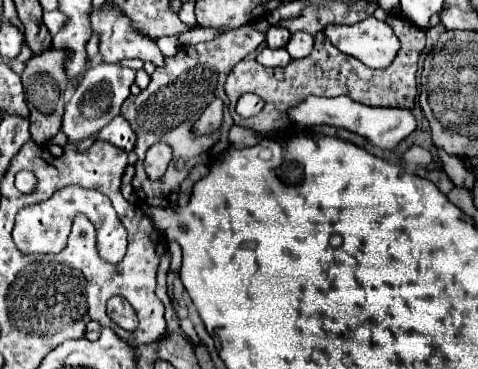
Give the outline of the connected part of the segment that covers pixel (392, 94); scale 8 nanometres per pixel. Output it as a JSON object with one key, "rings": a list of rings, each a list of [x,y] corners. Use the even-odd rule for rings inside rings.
{"rings":[[[397,16],[397,38],[401,42],[401,50],[395,60],[383,68],[373,70],[361,64],[357,58],[343,54],[333,46],[323,32],[315,35],[313,52],[307,58],[291,60],[285,68],[265,68],[255,60],[241,60],[229,74],[225,92],[229,96],[229,112],[235,124],[251,128],[259,134],[291,134],[295,128],[287,118],[287,108],[299,104],[305,96],[349,96],[365,106],[381,106],[381,108],[405,108],[411,110],[415,104],[415,72],[417,58],[425,46],[425,32],[421,32],[413,22]],[[245,92],[255,92],[265,100],[263,110],[253,118],[241,118],[235,112],[237,98]]]}

